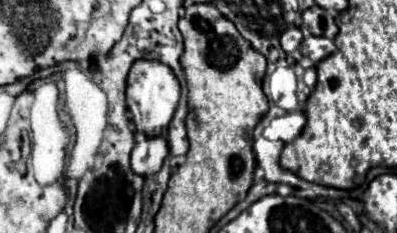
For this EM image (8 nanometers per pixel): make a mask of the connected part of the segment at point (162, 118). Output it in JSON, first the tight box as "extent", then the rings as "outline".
{"extent":[127,59,179,139],"outline":[[[145,59],[135,61],[127,79],[127,109],[131,113],[131,123],[135,131],[149,139],[165,135],[177,103],[179,103],[179,83],[173,71],[159,61],[145,61]]]}

